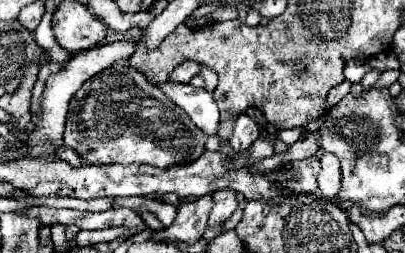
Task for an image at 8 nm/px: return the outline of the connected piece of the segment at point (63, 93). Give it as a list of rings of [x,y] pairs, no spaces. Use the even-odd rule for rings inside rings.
[[[115,42],[115,44],[103,44],[99,48],[91,48],[87,52],[79,52],[75,54],[61,70],[59,74],[53,74],[47,84],[45,84],[45,92],[43,92],[43,116],[37,120],[35,130],[29,134],[29,152],[31,156],[45,156],[45,158],[57,158],[53,154],[53,146],[61,146],[63,144],[63,130],[65,130],[65,116],[67,116],[67,108],[69,108],[69,100],[75,96],[75,92],[83,86],[85,80],[89,80],[91,76],[95,76],[97,72],[101,72],[103,68],[109,68],[113,62],[129,58],[137,48],[137,42]]]

